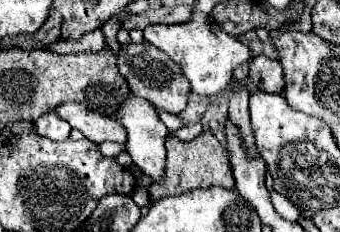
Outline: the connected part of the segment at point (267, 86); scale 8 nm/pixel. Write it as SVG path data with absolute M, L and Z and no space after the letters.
M255 56L249 62L249 76L259 86L259 90L269 92L269 94L281 94L285 86L281 64L265 56Z

